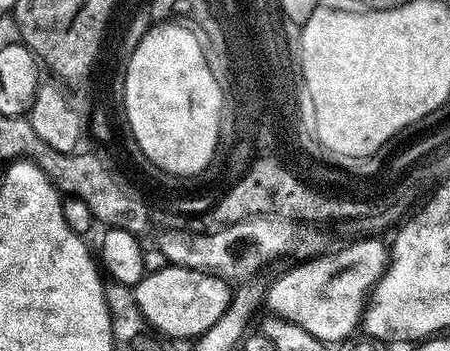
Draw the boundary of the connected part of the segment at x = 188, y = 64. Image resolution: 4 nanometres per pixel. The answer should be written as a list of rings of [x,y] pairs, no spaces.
[[[154,23],[132,51],[126,71],[126,114],[143,158],[164,173],[185,179],[202,173],[213,159],[222,118],[222,82],[212,77],[203,46],[199,34],[185,24]]]

